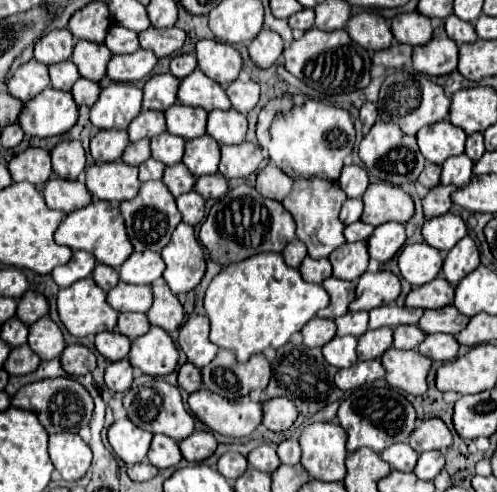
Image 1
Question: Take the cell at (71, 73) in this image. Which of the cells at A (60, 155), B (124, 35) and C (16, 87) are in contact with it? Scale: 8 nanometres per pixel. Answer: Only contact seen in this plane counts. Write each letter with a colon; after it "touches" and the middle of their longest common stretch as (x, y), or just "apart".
A: apart
B: apart
C: touches (49, 76)

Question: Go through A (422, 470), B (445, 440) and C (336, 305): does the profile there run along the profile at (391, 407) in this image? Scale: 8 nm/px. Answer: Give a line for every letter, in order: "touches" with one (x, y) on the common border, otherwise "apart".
A: apart
B: touches (413, 431)
C: apart

